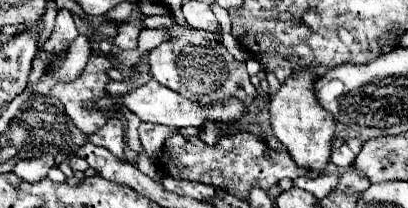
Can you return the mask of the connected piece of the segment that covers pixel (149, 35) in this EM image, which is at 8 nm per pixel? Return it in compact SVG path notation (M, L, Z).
M163 26L155 29L145 28L140 32L138 49L140 52L149 52L152 48L164 42L164 40L168 40L168 36L168 30Z

